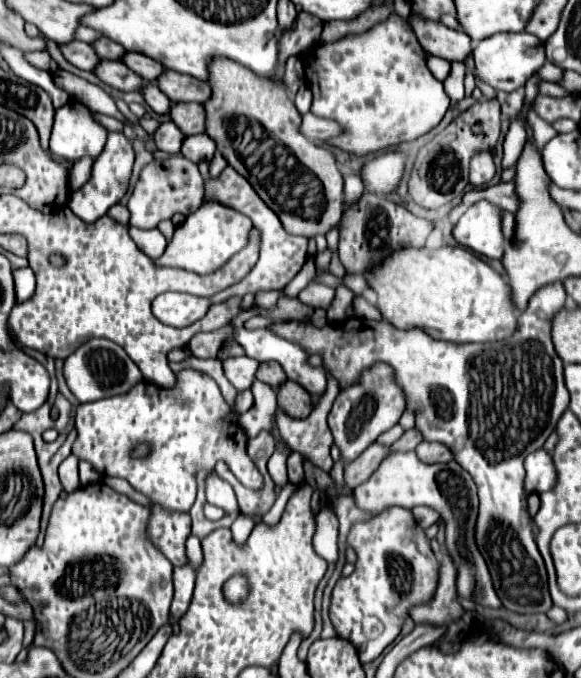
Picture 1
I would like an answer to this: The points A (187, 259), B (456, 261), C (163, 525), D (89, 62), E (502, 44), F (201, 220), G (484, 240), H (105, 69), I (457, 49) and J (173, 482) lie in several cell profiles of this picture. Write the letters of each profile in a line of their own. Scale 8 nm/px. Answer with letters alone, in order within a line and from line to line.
A F
B
C
D
E
G
H
I
J

